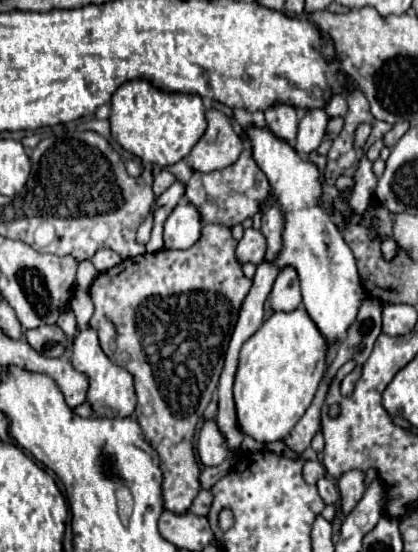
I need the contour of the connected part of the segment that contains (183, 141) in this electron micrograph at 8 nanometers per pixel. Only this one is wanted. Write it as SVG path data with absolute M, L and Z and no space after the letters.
M130 80L112 96L112 138L128 152L144 162L172 166L186 158L206 130L204 104L198 94L166 92L152 86L148 80Z

